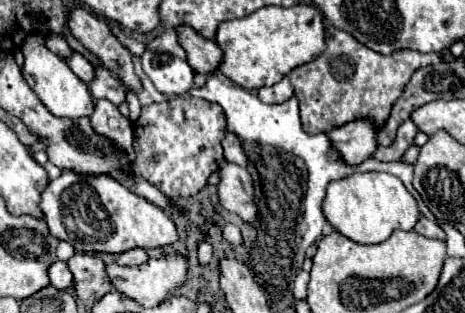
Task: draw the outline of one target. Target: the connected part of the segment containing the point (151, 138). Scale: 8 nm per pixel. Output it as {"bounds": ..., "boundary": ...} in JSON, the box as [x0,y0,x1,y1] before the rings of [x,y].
{"bounds":[134,98,226,200],"boundary":[[[172,98],[142,108],[134,126],[134,172],[154,184],[170,200],[198,194],[222,160],[226,116],[220,104],[202,98]]]}

